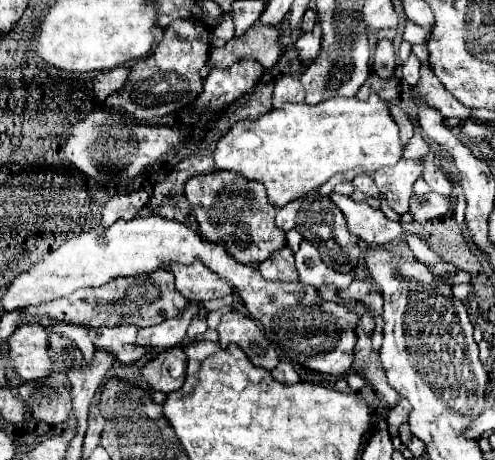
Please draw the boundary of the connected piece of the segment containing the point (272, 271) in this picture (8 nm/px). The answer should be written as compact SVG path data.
M289 246L275 250L265 262L259 264L259 272L267 280L285 280L285 282L297 280L299 276L297 276L297 268L295 268L293 250Z

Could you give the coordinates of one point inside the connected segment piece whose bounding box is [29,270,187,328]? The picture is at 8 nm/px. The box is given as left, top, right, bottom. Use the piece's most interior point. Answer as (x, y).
(147, 300)

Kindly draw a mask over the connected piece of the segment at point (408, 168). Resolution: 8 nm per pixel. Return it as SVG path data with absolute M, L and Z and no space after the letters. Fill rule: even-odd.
M399 160L391 168L381 168L375 172L375 184L387 204L397 212L405 214L409 210L409 198L413 196L413 184L423 174L423 164L419 160Z

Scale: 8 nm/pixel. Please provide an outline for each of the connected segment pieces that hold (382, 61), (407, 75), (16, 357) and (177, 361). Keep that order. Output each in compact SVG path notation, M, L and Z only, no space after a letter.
M379 40L377 48L375 48L375 66L373 66L373 70L381 78L393 76L393 70L395 70L395 50L393 50L393 42L391 40Z
M411 54L409 60L407 60L405 66L403 66L403 80L405 80L411 88L419 82L419 68L421 68L421 62L417 60L415 54Z
M37 322L21 326L7 342L7 350L11 352L11 366L23 380L41 380L53 372L49 332Z
M175 346L169 348L167 352L159 352L141 368L141 382L151 386L153 390L161 390L167 394L183 386L185 368L187 356L183 356L181 346Z

